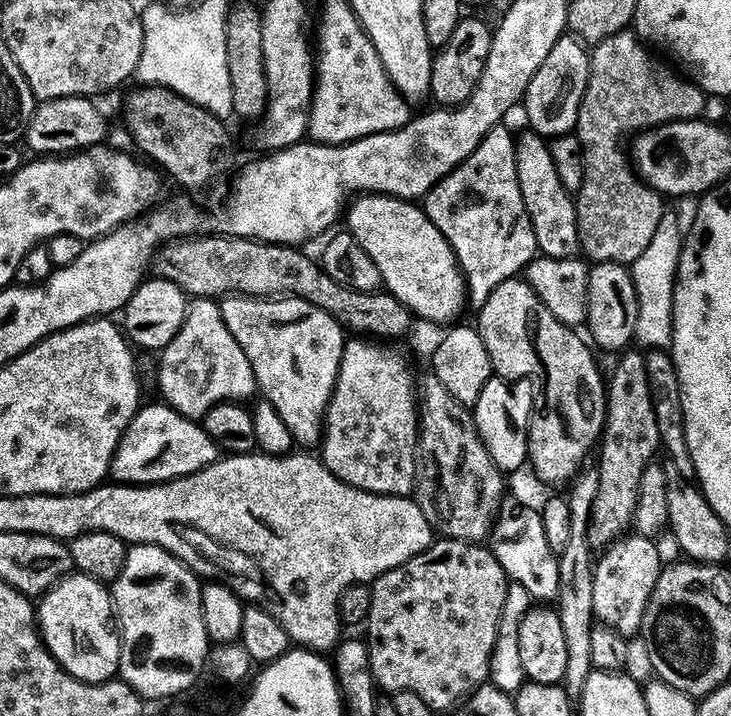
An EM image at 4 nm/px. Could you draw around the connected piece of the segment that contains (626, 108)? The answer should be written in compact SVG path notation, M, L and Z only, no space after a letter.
M635 31L619 32L606 38L591 49L592 69L586 86L584 101L578 114L575 135L579 136L584 148L584 185L575 193L576 221L581 253L593 265L622 264L630 266L646 246L654 242L654 234L666 215L665 197L640 179L635 167L630 163L629 153L620 145L624 132L659 128L662 124L673 124L679 120L695 120L704 116L706 93L697 88L691 79L675 76L664 64L659 64L648 52Z

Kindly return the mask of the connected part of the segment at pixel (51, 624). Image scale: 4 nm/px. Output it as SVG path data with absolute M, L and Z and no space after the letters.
M65 576L43 596L38 608L38 627L44 646L74 679L84 684L107 684L117 679L120 634L114 627L112 593L105 585L89 576Z

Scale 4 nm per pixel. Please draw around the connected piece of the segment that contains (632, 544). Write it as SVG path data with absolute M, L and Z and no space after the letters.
M625 534L603 549L601 556L604 557L601 560L599 557L594 564L595 619L625 638L635 637L640 632L650 594L654 594L654 586L658 586L662 571L656 540L637 534Z

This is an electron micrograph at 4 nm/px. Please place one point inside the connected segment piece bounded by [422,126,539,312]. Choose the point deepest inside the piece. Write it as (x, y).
(479, 209)

